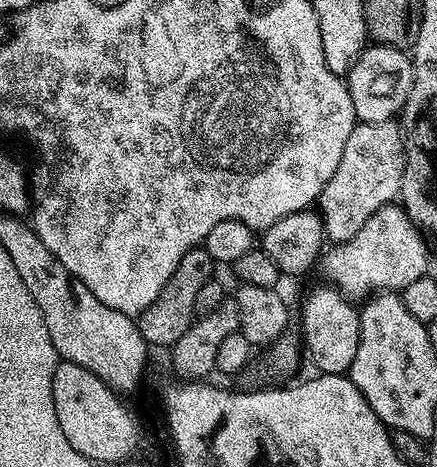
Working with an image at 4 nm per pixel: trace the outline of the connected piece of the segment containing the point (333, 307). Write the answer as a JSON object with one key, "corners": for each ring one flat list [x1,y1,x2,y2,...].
{"corners":[[320,283,304,297,300,305,300,333,302,349,312,360,320,375,344,375,354,363,360,338,360,311,339,289,328,283]]}

